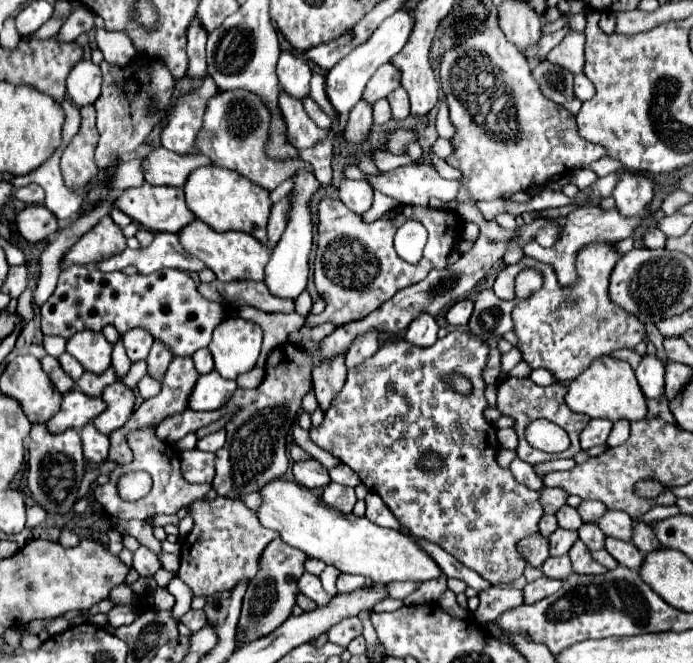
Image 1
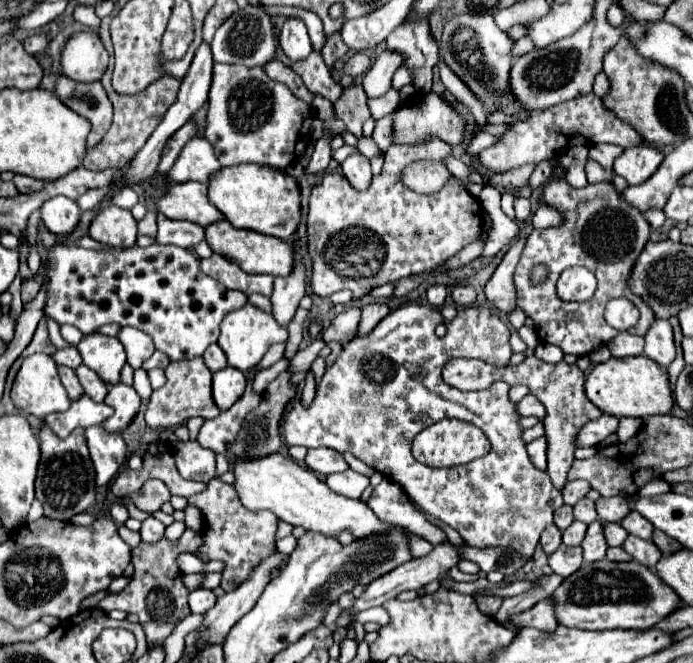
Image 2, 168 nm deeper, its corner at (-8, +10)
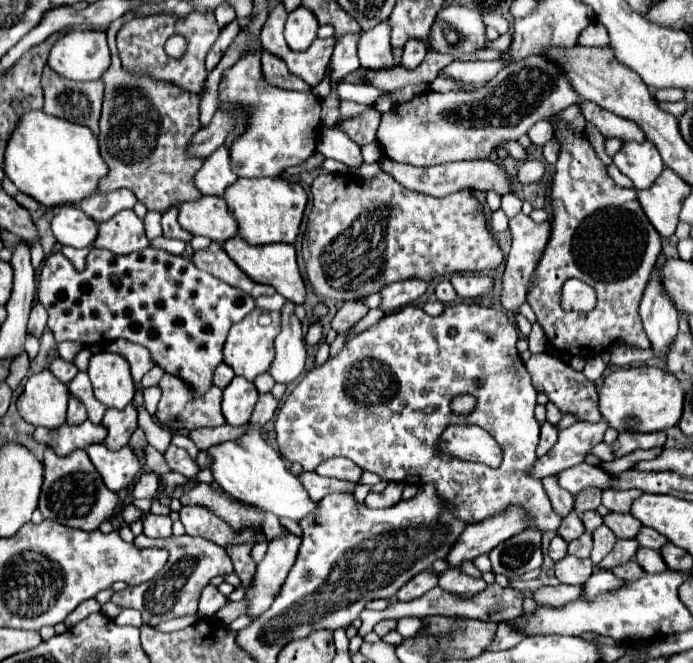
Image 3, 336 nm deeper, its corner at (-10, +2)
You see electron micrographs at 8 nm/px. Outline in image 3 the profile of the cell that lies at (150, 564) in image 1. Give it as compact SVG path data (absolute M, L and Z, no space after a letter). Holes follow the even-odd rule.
M144 516L144 534L148 538L170 538L172 536L172 520L168 516Z

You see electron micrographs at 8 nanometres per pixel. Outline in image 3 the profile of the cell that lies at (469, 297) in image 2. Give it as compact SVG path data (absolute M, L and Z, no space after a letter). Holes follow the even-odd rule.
M454 274L450 278L450 282L452 282L454 290L458 292L458 296L464 300L480 298L494 290L494 280L486 278L486 276L458 276L458 274Z

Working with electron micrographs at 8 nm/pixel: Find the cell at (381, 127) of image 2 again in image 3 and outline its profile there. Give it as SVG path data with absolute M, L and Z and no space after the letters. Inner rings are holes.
M372 142L372 144L366 144L362 148L362 156L364 156L364 162L376 162L382 158L382 150L378 146L378 142Z

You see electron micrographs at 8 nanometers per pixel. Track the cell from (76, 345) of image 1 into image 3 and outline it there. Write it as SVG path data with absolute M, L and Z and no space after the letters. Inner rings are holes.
M96 352L88 364L88 376L94 386L94 396L106 408L122 410L134 398L130 364L112 352Z

